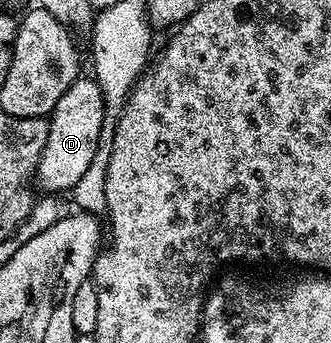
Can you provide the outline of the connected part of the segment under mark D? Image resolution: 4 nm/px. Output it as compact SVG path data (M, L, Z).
M79 78L64 90L64 98L56 102L48 117L50 129L48 142L44 144L44 154L40 156L36 173L36 184L46 194L66 194L90 172L94 159L98 156L98 142L104 138L104 98L100 86L93 78Z

